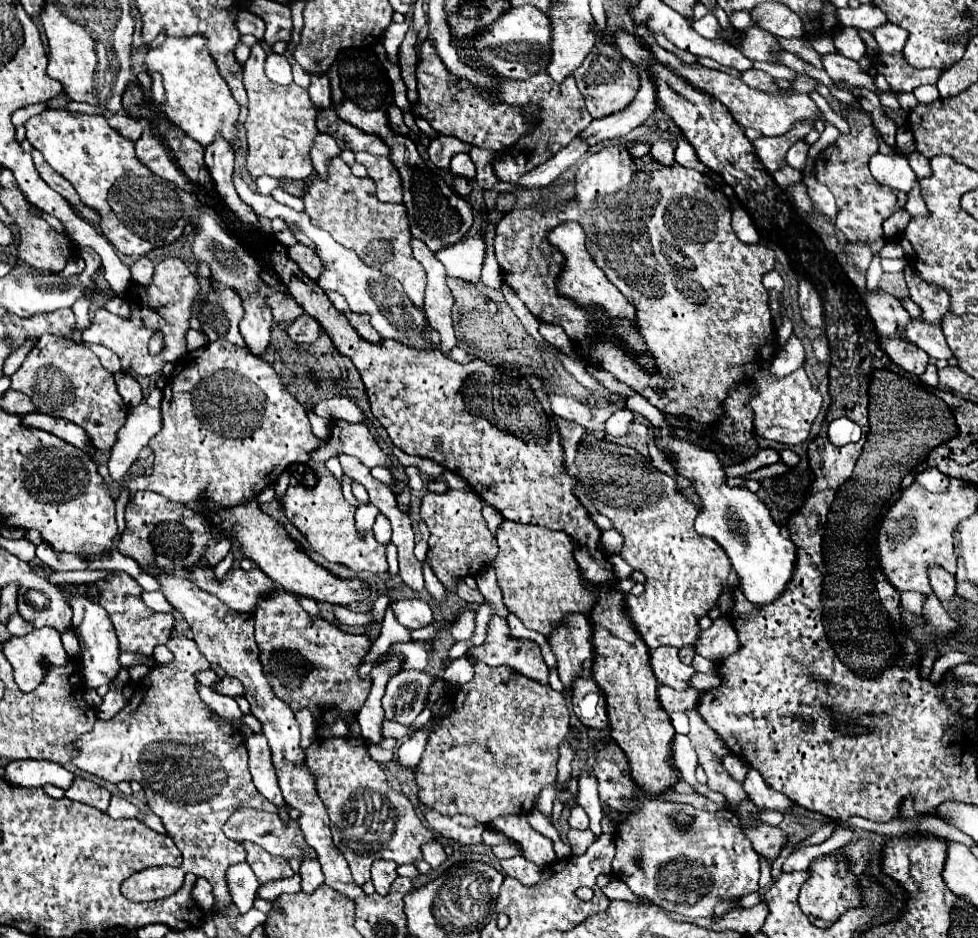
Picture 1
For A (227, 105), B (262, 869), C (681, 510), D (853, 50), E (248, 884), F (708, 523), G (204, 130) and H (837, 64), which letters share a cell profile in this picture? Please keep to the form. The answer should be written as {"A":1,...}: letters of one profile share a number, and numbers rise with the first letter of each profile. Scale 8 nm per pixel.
{"A":1,"B":2,"C":3,"D":4,"E":5,"F":6,"G":1,"H":7}

